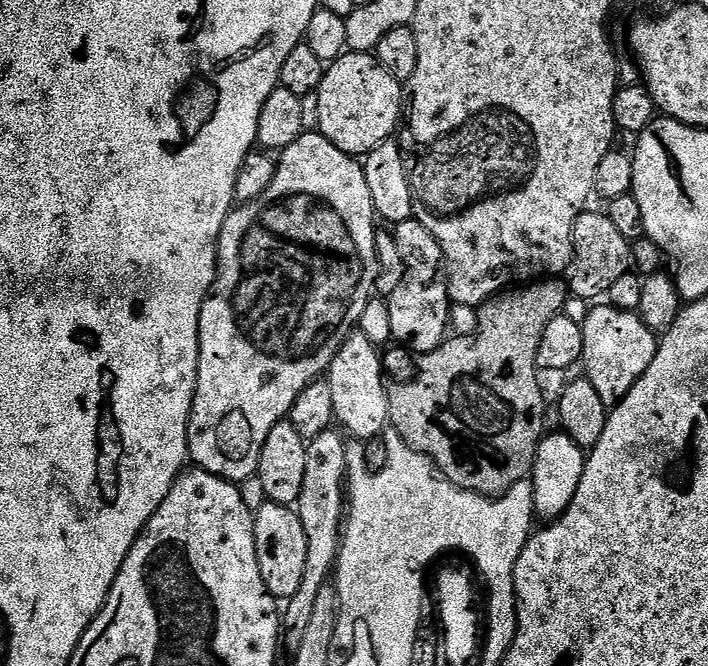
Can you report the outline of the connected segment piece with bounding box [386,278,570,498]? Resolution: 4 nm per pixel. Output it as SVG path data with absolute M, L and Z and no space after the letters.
M544 278L539 282L529 283L527 286L516 286L511 290L501 291L491 297L487 302L479 305L480 317L476 320L476 329L469 336L456 336L445 339L438 350L426 352L420 355L405 355L404 364L396 360L388 360L386 372L396 381L388 384L388 418L391 427L401 438L416 452L432 459L432 463L440 469L440 473L452 484L459 488L465 488L467 492L476 492L480 496L499 498L505 492L510 492L519 480L528 480L532 475L532 465L535 462L535 452L538 450L540 441L546 435L544 428L544 392L540 389L538 369L536 367L536 355L538 354L539 342L543 331L551 320L565 311L564 303L570 300L570 292L565 281L560 278Z

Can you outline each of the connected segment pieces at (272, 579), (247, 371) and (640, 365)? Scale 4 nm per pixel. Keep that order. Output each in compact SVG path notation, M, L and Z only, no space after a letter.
M266 502L254 515L254 540L262 582L266 582L270 594L277 601L286 602L298 594L298 586L302 586L302 578L306 574L306 530L302 530L300 513L286 504Z
M319 133L310 134L303 134L289 148L279 153L276 173L268 189L261 196L233 207L232 213L226 218L218 241L216 280L212 283L212 291L200 311L200 361L196 393L188 423L188 454L197 469L220 476L224 480L239 482L249 480L259 473L262 446L266 446L270 430L274 430L274 426L289 415L295 400L308 385L327 373L338 350L359 325L363 311L374 296L372 287L380 276L380 268L382 269L382 261L376 254L378 217L370 198L370 186L366 186L361 161L338 150L334 142Z
M606 302L597 303L588 312L588 317L582 320L584 332L584 355L582 357L582 367L584 366L586 377L598 390L598 395L602 398L602 402L607 406L615 406L619 404L621 398L624 397L634 386L634 382L638 382L638 378L642 378L642 374L646 374L646 370L650 366L650 362L654 362L656 357L656 346L658 336L643 323L636 314L629 314L613 308Z

